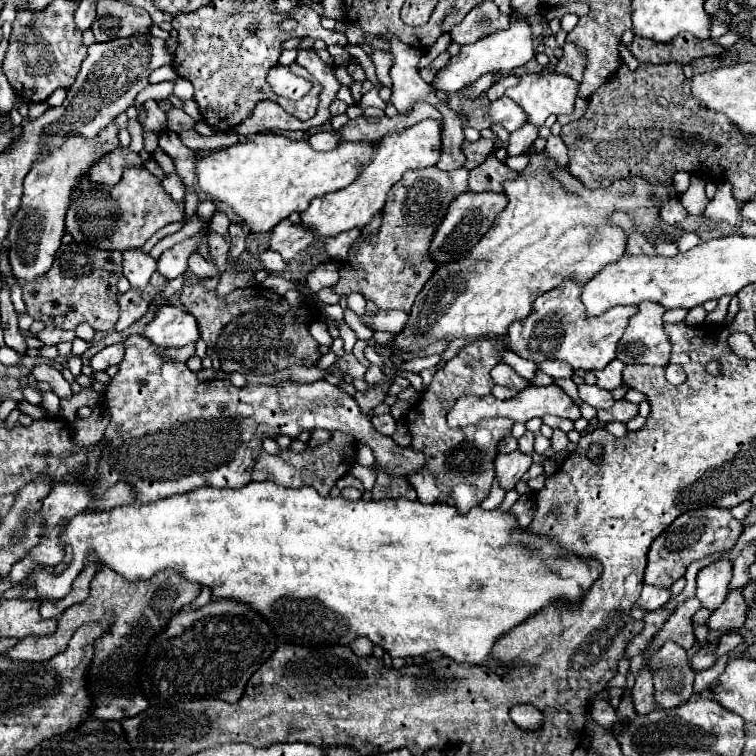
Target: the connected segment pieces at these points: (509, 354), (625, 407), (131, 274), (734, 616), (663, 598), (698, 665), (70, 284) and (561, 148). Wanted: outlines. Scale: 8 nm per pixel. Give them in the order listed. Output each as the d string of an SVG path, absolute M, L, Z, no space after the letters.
M509 349L501 351L499 355L501 355L501 361L503 361L503 363L509 363L509 367L513 367L521 377L525 377L527 381L533 379L533 375L535 375L535 371L537 371L537 365L535 365L533 361L527 361L527 359L519 357L517 353L513 353L513 351L509 351Z
M619 399L615 401L615 405L607 411L597 411L597 419L601 423L611 423L611 421L621 421L627 423L629 419L633 419L639 413L639 405L629 403L627 399Z
M141 249L123 251L123 275L129 279L131 287L143 289L149 283L155 269L157 261L151 255L143 253Z
M733 589L733 591L729 591L723 605L713 611L707 627L719 629L719 631L737 631L743 627L743 623L747 619L745 611L747 611L747 607L745 607L741 589Z
M643 585L641 597L639 597L639 605L645 607L647 611L655 611L659 607L663 607L667 601L671 599L671 589L663 589L663 587L655 587L655 585Z
M713 641L713 643L707 643L707 647L699 649L699 651L691 657L691 667L693 667L695 671L709 669L709 667L717 661L717 657L715 657L717 647L719 647L719 641Z
M71 241L69 245L61 245L55 253L55 261L47 273L37 277L35 281L17 279L17 285L23 291L23 301L27 305L27 313L35 321L43 321L45 325L59 329L75 329L81 323L89 323L95 331L111 331L117 323L117 279L121 275L121 253L119 251L103 251L93 245L81 245Z
M551 135L549 139L547 139L547 153L553 157L553 159L557 159L557 163L559 165L567 165L567 147L565 147L565 143L563 143L563 139L561 137L555 137L555 135Z

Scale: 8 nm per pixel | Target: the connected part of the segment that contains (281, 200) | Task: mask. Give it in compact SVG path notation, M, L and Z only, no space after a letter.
M259 133L251 139L243 139L237 145L219 149L217 153L201 159L197 163L197 181L209 199L217 201L223 207L231 207L233 213L241 217L241 221L251 231L267 233L291 213L303 213L311 199L351 185L359 177L357 173L361 173L361 167L373 157L375 145L377 141L339 141L333 151L315 151L307 139L291 141L273 133Z

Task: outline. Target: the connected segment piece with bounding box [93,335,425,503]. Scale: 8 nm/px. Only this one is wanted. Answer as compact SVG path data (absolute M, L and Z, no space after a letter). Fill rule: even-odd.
M129 335L127 341L125 341L125 357L123 361L119 363L119 373L113 377L111 385L107 385L107 393L103 395L103 405L105 409L111 413L111 423L107 425L105 429L105 439L109 439L109 447L105 447L103 455L101 455L101 461L99 461L99 481L93 485L95 487L95 499L99 499L105 489L109 489L111 485L115 485L117 481L125 479L137 493L137 499L141 503L153 503L157 499L167 499L167 497L173 497L175 493L189 493L189 491L195 491L195 489L201 489L201 487L213 487L213 489L237 489L237 487L243 487L247 483L251 483L251 471L253 471L253 463L261 451L261 441L265 435L279 435L279 433L285 433L289 437L297 437L301 431L313 431L315 427L319 429L327 429L327 431L343 431L351 437L355 437L359 443L365 443L371 447L373 455L375 455L375 463L385 469L391 477L409 477L411 473L417 473L423 465L425 465L425 455L423 451L415 451L411 447L399 447L395 445L395 441L391 437L385 437L381 433L377 433L371 425L371 419L369 415L363 415L355 403L355 399L351 395L347 395L343 389L331 385L329 381L315 381L315 383L309 383L309 385L301 385L301 383L283 383L279 387L273 387L273 385L247 385L243 389L237 389L229 379L227 381L199 381L197 379L197 373L195 371L189 371L185 361L195 353L193 345L187 345L187 347L181 347L181 349L175 349L175 347L161 347L157 349L157 345L153 345L147 337L143 335ZM159 353L165 353L169 355L173 361L167 363L167 361L161 361L159 359Z

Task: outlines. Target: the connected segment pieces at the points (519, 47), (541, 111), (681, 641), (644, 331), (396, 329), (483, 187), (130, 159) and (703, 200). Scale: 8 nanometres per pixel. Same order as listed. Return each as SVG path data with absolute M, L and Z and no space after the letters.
M525 17L513 19L509 29L499 29L495 33L489 33L487 37L483 37L481 41L469 43L469 45L461 45L459 55L451 57L451 61L447 63L447 67L443 67L437 77L433 87L441 89L441 91L459 91L465 85L471 85L473 81L477 81L481 75L485 75L487 71L497 71L497 73L507 73L515 67L525 65L531 57L535 55L533 51L533 33L531 33L531 25L527 23Z
M541 71L541 73L527 73L527 75L521 75L519 83L511 89L505 91L507 97L511 97L517 105L521 105L529 117L529 123L541 127L545 123L545 119L549 115L569 115L573 113L573 105L575 105L575 99L577 99L577 89L579 89L579 83L575 79L571 79L569 75L563 75L563 73L557 73L557 71Z
M687 599L683 603L677 605L675 613L667 619L667 623L663 625L663 629L653 637L653 643L649 645L649 653L647 659L657 651L659 645L673 641L677 645L681 645L685 651L689 651L695 645L695 635L693 635L693 627L691 627L691 617L701 609L701 601L699 599Z
M643 301L639 313L629 319L629 325L619 339L617 359L623 363L659 365L667 367L671 355L669 335L663 329L663 313L667 309L661 303Z
M379 311L373 317L365 317L363 315L363 321L373 331L389 331L389 333L397 335L397 333L401 333L405 329L407 315L401 313L401 311Z
M491 153L483 165L475 167L469 173L469 191L495 191L501 193L503 191L503 181L507 179L515 179L517 171L509 169L503 161L499 161L495 157L495 153Z
M117 149L113 153L107 153L105 157L101 157L97 161L97 165L93 165L93 169L89 171L89 181L115 185L115 183L119 183L123 171L129 167L143 169L145 165L143 165L139 153L133 153L129 149Z
M691 175L691 185L681 195L681 205L687 209L689 215L703 215L707 203L709 199L705 197L705 179Z

